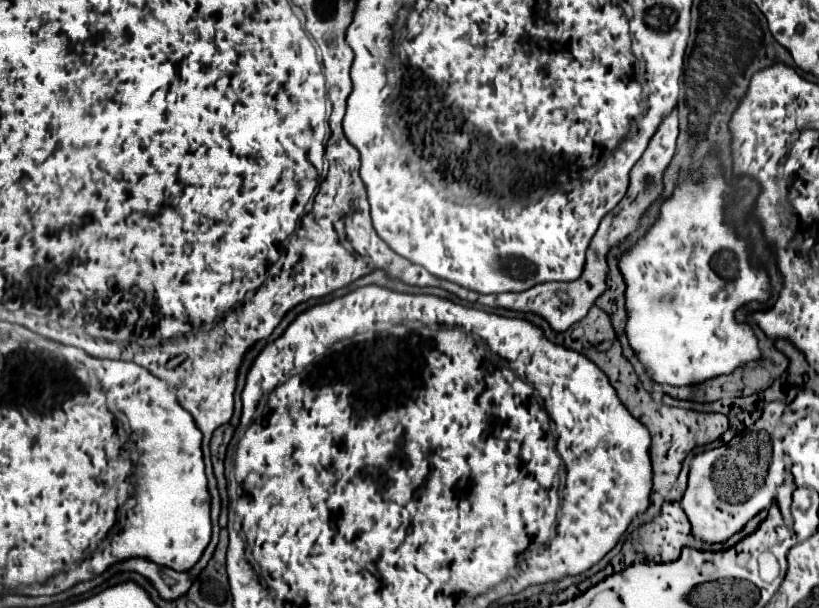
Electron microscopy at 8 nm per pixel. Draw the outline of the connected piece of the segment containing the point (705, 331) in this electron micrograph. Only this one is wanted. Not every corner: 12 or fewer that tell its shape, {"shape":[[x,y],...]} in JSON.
{"shape":[[718,160],[620,256],[656,382],[760,358],[732,312],[766,272],[724,224]]}

